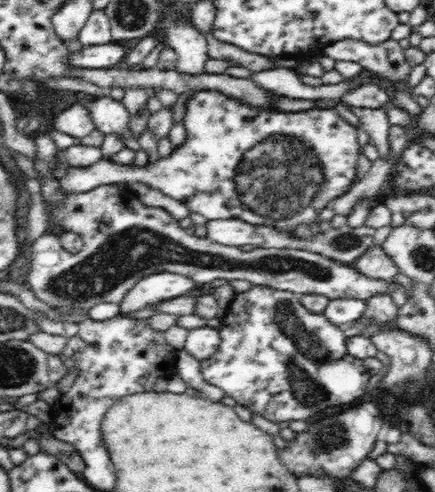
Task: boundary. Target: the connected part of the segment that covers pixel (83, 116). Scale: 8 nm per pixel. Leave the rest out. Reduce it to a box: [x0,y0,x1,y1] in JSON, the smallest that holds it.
[53,100,95,140]

